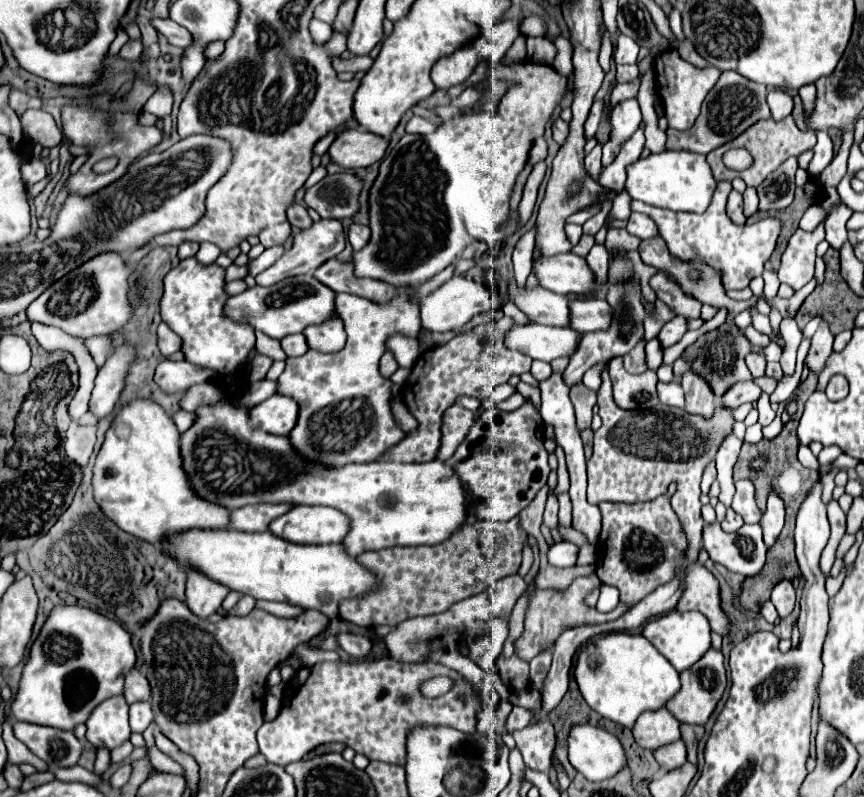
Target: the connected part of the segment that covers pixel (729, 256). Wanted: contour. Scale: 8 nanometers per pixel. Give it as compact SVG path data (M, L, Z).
M718 182L712 204L702 214L690 214L690 212L678 214L672 210L660 210L656 206L648 206L638 200L632 200L630 208L632 208L632 212L648 214L658 224L660 236L666 240L672 256L686 260L686 262L690 262L694 258L702 258L706 264L710 264L712 268L722 272L724 288L742 290L750 284L752 278L762 274L764 262L774 252L776 238L780 234L780 222L776 218L764 218L756 224L742 224L742 226L734 224L726 216L726 210L724 210L730 190L732 190L730 182Z

